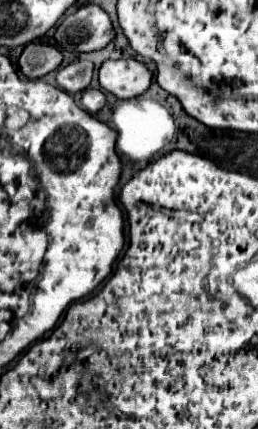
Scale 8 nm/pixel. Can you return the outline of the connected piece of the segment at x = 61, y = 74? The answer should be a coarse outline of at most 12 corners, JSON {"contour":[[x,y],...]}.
{"contour":[[90,61],[70,63],[56,73],[66,93],[80,93],[92,79]]}

